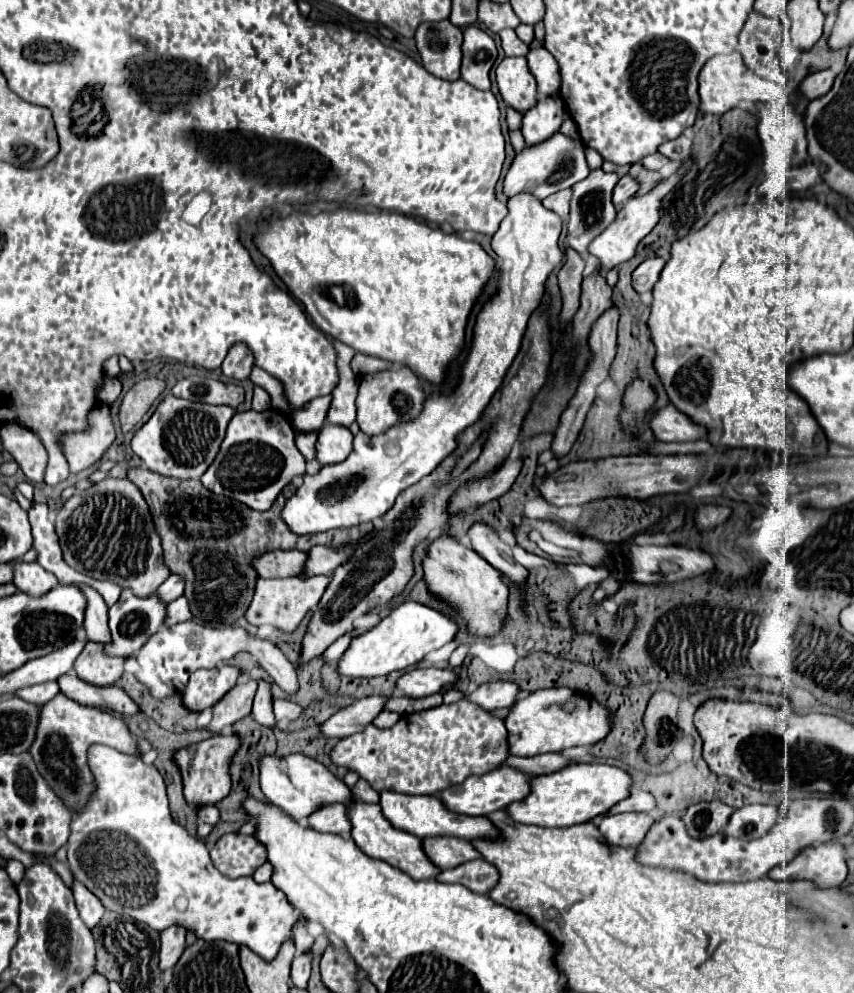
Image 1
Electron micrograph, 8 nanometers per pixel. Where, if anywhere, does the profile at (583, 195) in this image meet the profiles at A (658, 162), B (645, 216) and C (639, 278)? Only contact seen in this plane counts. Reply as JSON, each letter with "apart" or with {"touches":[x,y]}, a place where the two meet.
{"A":"apart","B":{"touches":[601,233]},"C":"apart"}

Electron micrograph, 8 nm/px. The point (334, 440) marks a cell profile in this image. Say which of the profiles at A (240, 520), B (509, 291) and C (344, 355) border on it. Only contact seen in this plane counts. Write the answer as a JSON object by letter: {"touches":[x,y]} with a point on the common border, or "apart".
{"A":"apart","B":{"touches":[347,455]},"C":{"touches":[337,424]}}

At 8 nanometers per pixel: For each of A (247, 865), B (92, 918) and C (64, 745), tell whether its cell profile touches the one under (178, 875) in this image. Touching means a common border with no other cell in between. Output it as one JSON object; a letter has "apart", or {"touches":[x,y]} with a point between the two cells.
{"A":{"touches":[219,870]},"B":{"touches":[92,892]},"C":{"touches":[93,773]}}

